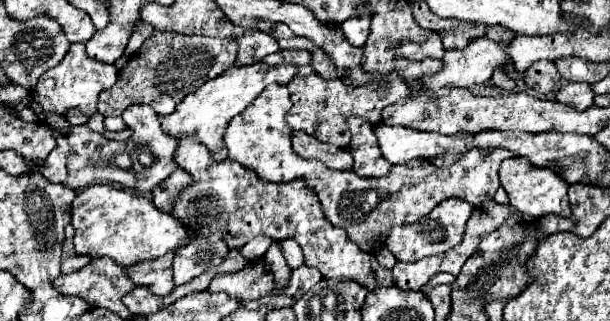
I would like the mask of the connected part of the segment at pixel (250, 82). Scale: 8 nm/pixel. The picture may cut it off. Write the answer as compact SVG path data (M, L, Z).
M262 61L252 65L232 65L228 71L218 75L212 81L206 81L198 91L190 93L172 115L162 117L162 131L180 139L180 137L198 137L216 161L224 161L228 157L228 149L224 143L224 131L232 117L242 113L270 83L286 85L296 75L294 65L266 65Z

